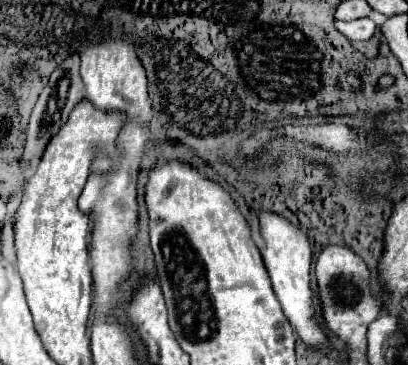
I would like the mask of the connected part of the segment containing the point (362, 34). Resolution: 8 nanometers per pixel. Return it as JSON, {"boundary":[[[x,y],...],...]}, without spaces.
{"boundary":[[[358,18],[358,20],[350,20],[350,22],[336,20],[334,26],[336,26],[336,30],[338,30],[340,34],[344,34],[350,42],[368,40],[368,38],[372,38],[374,32],[376,32],[376,24],[374,24],[370,18]]]}

